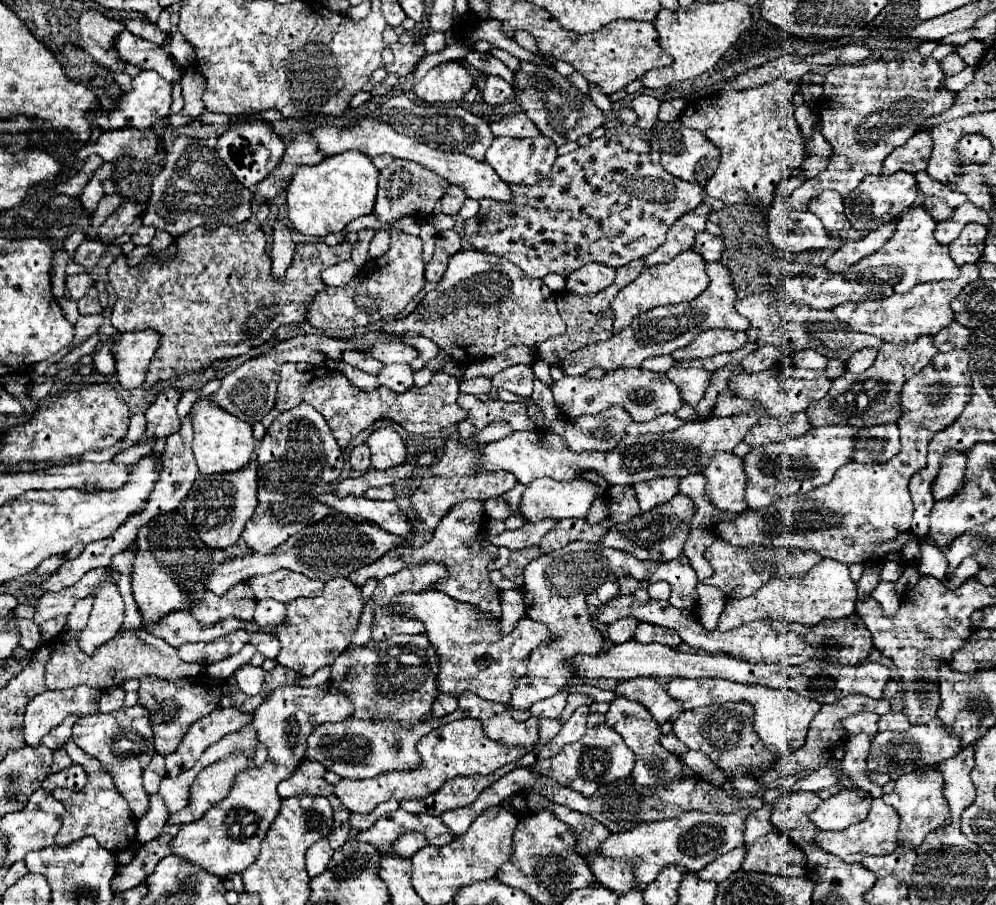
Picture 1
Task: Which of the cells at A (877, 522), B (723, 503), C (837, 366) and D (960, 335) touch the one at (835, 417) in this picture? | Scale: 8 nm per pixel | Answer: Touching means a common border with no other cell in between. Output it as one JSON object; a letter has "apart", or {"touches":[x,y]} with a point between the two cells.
{"A":{"touches":[907,381]},"B":"apart","C":{"touches":[839,377]},"D":{"touches":[934,344]}}

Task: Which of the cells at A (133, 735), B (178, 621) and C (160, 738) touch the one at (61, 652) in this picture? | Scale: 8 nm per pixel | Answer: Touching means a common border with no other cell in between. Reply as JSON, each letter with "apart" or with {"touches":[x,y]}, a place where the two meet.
{"A":"apart","B":{"touches":[159,637]},"C":{"touches":[169,680]}}

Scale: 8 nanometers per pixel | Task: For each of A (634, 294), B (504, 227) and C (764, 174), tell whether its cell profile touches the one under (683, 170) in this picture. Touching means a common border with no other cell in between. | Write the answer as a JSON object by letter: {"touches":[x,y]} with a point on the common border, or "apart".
{"A":"apart","B":{"touches":[668,171]},"C":{"touches":[710,141]}}

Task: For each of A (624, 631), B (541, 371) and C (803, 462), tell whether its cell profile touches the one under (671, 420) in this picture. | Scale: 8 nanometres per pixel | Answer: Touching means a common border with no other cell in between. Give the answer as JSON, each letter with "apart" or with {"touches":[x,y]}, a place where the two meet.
{"A":"apart","B":"apart","C":"apart"}

